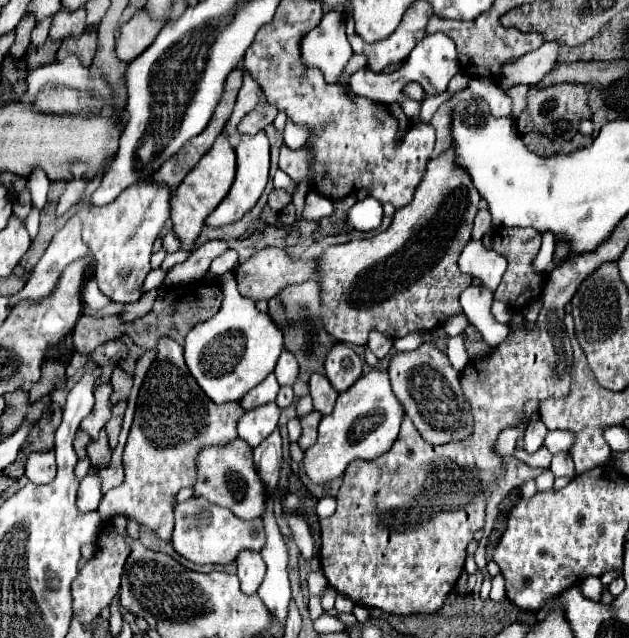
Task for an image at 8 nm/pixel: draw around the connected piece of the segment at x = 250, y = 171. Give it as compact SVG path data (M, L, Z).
M260 131L258 135L242 135L240 145L236 147L236 179L228 191L228 195L224 197L224 201L208 215L206 227L218 229L224 225L230 225L238 219L244 217L244 213L248 213L256 201L260 199L266 181L268 181L268 169L270 169L270 149L268 149L268 137L264 135L264 131Z

